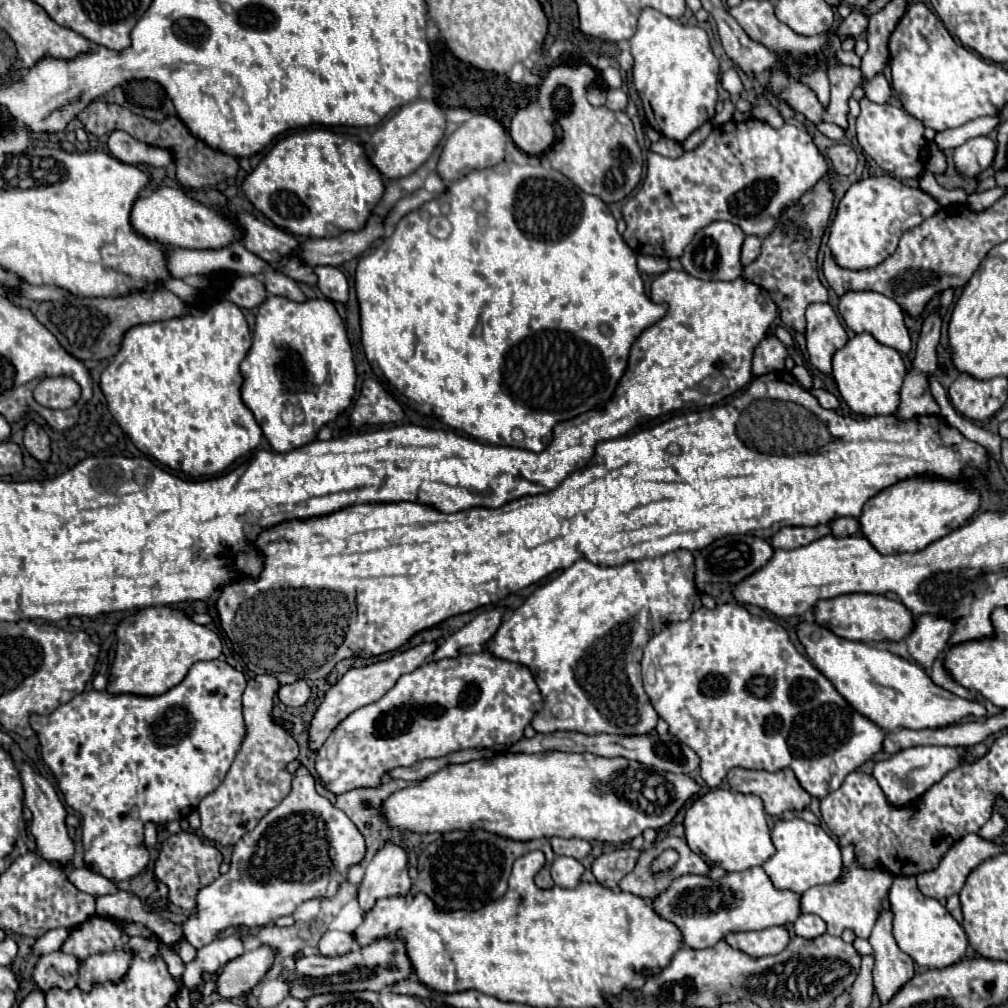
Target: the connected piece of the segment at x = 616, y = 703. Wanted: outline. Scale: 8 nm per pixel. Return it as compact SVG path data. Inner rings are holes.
M676 550L660 558L636 560L620 566L596 566L586 558L580 558L558 578L544 584L544 588L536 588L534 594L516 608L506 622L502 622L496 636L490 640L488 650L496 658L520 662L532 670L536 684L544 694L544 708L536 712L532 720L536 732L552 734L556 730L566 730L614 736L650 734L656 728L658 714L642 688L642 648L650 638L650 628L654 634L660 632L666 622L688 620L698 596L700 590L694 580L694 556L688 550Z

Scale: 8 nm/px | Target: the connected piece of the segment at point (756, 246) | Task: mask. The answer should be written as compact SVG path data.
M746 236L744 246L742 246L742 264L750 264L752 260L756 260L756 256L760 254L760 244L762 240L758 236Z

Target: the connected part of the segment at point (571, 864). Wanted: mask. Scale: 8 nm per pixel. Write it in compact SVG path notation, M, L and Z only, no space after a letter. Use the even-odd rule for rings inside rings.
M556 856L556 860L552 862L552 880L560 888L578 886L582 874L584 874L584 866L576 858Z

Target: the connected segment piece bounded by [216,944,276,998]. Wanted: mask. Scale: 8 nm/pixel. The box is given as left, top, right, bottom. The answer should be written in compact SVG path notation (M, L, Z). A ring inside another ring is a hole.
M264 944L256 950L242 952L238 958L228 962L218 978L216 978L216 990L222 998L234 998L242 992L250 992L270 970L272 960L276 956L276 948Z

